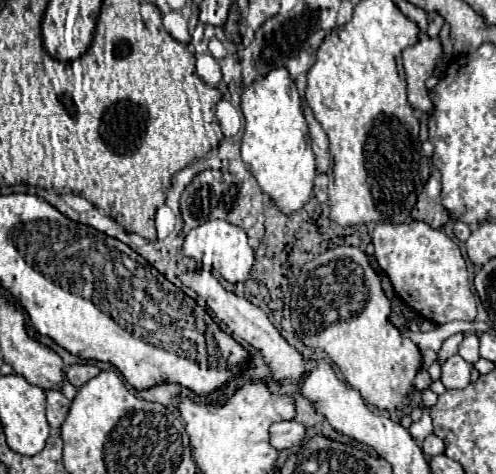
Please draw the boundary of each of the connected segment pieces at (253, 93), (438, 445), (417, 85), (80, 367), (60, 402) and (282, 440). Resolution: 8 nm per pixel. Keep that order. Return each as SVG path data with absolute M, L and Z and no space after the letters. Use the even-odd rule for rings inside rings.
M273 68L261 80L249 84L241 94L245 132L241 142L243 162L251 164L261 190L271 196L281 212L299 210L313 194L315 156L309 144L309 126L303 116L301 94L285 68Z
M431 434L431 436L427 436L425 440L423 440L423 454L427 456L427 458L431 458L431 456L437 456L437 454L441 454L443 450L445 450L445 446L443 446L443 440L441 438L437 438L435 434Z
M423 38L417 44L403 50L403 68L407 76L407 98L415 110L431 112L433 102L427 94L425 80L433 74L433 66L441 56L441 44L437 38Z
M71 364L71 366L67 366L67 370L65 370L67 380L69 380L75 388L83 386L87 380L95 378L97 374L99 374L99 368L97 368L95 364Z
M45 390L47 398L47 422L51 428L59 428L69 412L71 402L59 390Z
M291 420L291 422L273 424L269 434L271 434L271 446L275 446L277 450L285 450L285 448L293 448L301 444L305 440L307 430L303 424Z

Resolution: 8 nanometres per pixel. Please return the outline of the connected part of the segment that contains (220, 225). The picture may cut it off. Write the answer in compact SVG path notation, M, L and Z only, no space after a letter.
M207 220L205 224L193 228L193 232L189 232L185 238L183 254L193 260L201 260L203 264L209 262L211 268L231 284L245 282L251 276L251 268L255 262L255 252L249 246L245 230L235 224L229 224L227 220Z

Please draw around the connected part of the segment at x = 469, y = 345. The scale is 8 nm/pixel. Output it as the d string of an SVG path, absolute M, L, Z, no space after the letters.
M477 334L465 336L465 340L459 344L459 356L469 364L475 364L479 360L479 336Z

